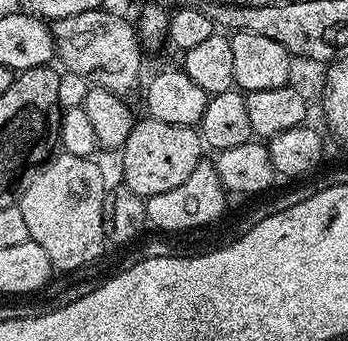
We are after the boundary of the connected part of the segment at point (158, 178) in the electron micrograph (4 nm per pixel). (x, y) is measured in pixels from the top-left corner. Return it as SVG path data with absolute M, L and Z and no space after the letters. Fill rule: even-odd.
M149 117L139 118L120 148L121 186L143 197L168 193L168 189L176 189L176 185L180 185L188 173L192 173L203 158L202 151L204 144L194 127L181 127Z

